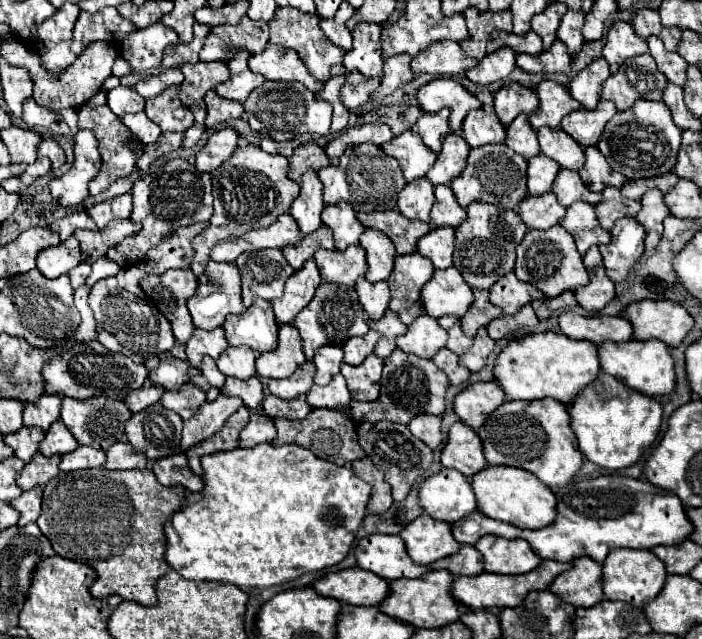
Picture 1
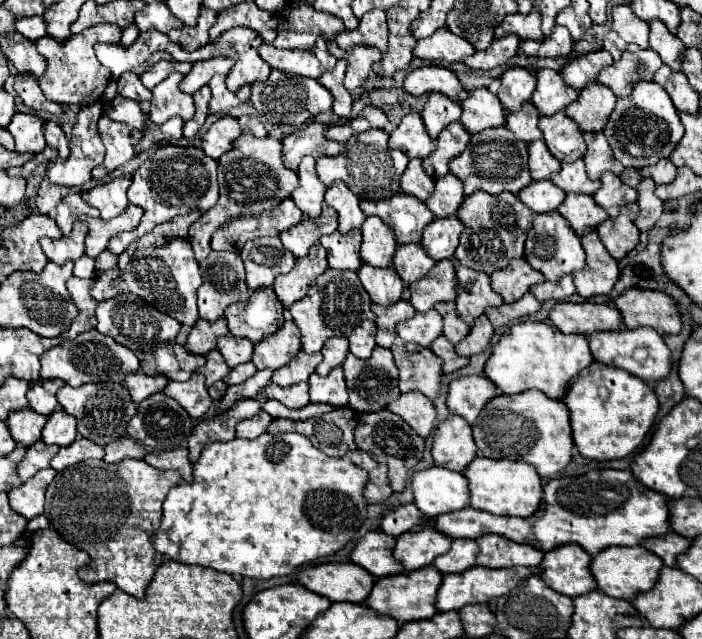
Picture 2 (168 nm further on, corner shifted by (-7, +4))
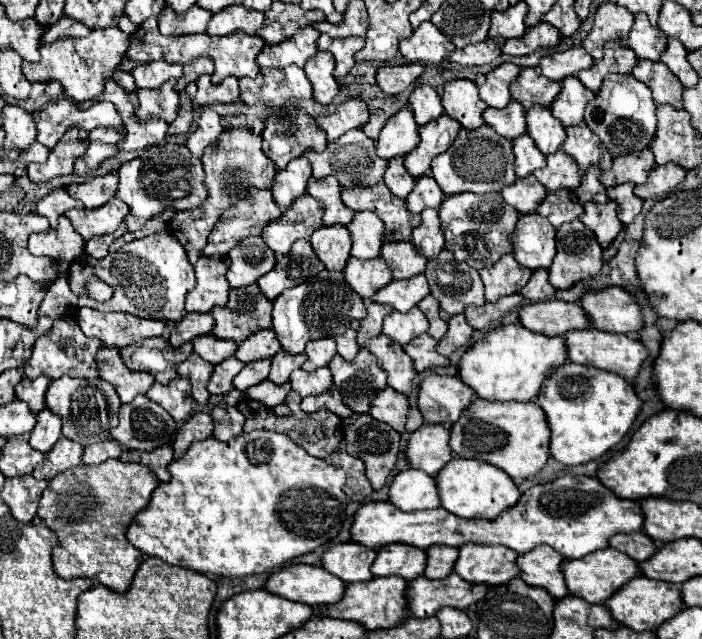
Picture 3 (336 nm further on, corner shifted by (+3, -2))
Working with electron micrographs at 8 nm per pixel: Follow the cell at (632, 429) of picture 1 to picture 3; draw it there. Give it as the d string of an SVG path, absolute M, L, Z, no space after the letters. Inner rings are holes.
M572 361L552 371L536 403L544 409L552 429L550 453L564 465L580 465L606 455L624 439L642 409L642 401L630 381L616 373Z

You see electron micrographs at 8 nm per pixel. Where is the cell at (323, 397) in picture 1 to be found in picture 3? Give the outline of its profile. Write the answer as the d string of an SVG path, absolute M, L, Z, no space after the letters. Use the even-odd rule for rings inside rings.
M328 367L316 369L312 373L306 373L302 369L294 371L290 375L290 385L292 389L300 395L300 397L308 397L308 395L320 395L326 393L328 389L332 389L332 373Z

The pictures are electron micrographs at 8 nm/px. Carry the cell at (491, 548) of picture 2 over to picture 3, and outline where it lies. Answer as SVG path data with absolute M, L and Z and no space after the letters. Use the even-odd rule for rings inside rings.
M468 543L460 547L460 557L454 571L472 583L504 585L520 575L516 565L518 553L504 545L476 545Z

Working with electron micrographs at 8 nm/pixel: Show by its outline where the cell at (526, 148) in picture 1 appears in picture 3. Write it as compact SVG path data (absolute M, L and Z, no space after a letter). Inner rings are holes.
M510 101L504 109L488 107L484 111L484 119L502 137L516 139L526 133L526 111L518 101Z

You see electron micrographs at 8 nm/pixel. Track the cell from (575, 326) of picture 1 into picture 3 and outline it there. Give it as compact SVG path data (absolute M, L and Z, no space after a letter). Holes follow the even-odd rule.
M540 301L524 305L520 309L520 321L524 327L548 337L590 327L584 309L580 305L564 301Z

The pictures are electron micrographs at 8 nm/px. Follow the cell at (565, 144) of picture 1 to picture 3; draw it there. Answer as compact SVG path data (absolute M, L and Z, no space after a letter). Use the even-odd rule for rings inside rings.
M538 105L526 111L526 129L544 155L556 153L566 137L564 125L550 113L550 109L540 109Z

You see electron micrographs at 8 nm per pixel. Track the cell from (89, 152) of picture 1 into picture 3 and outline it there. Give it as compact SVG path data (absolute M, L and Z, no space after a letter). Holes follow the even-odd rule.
M80 127L68 129L64 137L58 141L58 145L50 151L50 157L46 163L28 165L30 181L44 183L60 175L72 175L76 159L84 157L86 149L88 149L88 131Z

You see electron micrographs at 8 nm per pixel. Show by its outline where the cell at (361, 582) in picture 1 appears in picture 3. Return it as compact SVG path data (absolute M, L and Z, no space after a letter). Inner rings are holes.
M290 565L278 573L272 573L266 589L290 601L300 601L312 607L332 605L344 597L344 581L332 577L324 567L314 565Z

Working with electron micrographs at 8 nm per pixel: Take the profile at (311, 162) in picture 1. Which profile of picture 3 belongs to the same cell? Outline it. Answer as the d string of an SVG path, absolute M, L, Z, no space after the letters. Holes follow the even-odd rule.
M286 107L278 115L270 115L262 131L264 153L274 161L278 169L300 157L304 151L324 151L326 137L324 131L308 117L302 109Z

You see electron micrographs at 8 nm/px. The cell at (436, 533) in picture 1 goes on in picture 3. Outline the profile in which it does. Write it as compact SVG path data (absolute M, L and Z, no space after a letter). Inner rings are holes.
M384 545L384 549L378 549L378 557L372 565L372 573L376 577L388 577L398 575L406 581L412 581L420 577L426 569L428 557L426 551L416 549L414 545Z

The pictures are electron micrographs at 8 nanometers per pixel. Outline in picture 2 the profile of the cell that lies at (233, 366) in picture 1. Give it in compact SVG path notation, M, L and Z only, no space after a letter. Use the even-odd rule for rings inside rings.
M226 335L226 337L220 337L216 343L218 343L218 351L222 353L228 367L236 367L236 365L248 363L252 359L254 343L250 339Z

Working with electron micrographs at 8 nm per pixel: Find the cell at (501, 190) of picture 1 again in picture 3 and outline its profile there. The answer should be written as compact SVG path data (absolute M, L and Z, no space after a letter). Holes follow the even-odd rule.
M482 125L474 131L462 129L452 147L432 161L432 177L446 195L456 195L464 191L470 193L502 191L504 187L510 187L516 181L512 141L500 137L490 125Z

